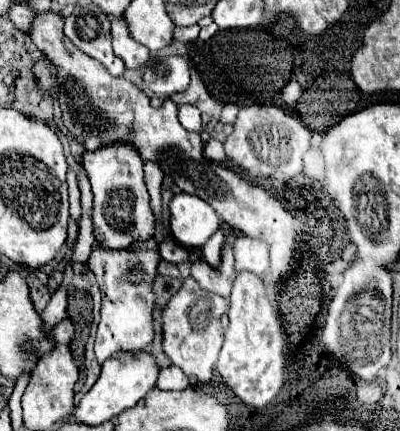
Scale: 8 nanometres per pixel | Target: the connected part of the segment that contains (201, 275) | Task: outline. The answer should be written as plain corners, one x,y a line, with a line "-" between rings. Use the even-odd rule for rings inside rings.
229,244
223,246
219,270
211,268
205,260
199,260
191,266
191,276
197,280
201,290
229,298
231,286
233,286
235,276
237,276
235,270
233,270
233,250
231,250
231,246

